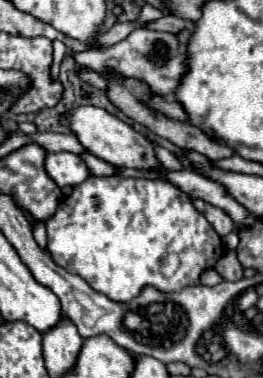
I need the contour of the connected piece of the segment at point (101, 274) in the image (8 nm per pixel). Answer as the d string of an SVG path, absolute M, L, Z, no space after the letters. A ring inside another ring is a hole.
M88 177L84 183L74 187L70 197L60 201L56 213L46 221L46 231L48 251L56 265L68 269L74 275L80 275L94 291L104 293L108 299L118 303L132 301L148 285L160 289L162 293L176 293L184 287L200 285L202 271L212 269L226 251L222 237L192 205L186 193L182 193L176 185L168 181L150 181L142 177ZM172 253L178 255L180 263L174 275L166 277L162 273L162 267Z

